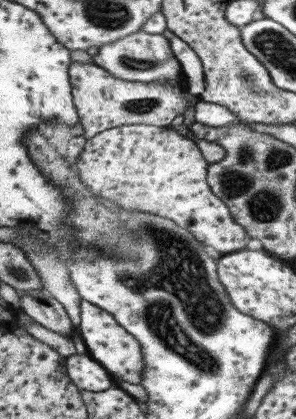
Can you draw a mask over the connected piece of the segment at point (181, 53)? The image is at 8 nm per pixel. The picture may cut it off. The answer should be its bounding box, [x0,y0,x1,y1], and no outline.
[162,29,206,96]

